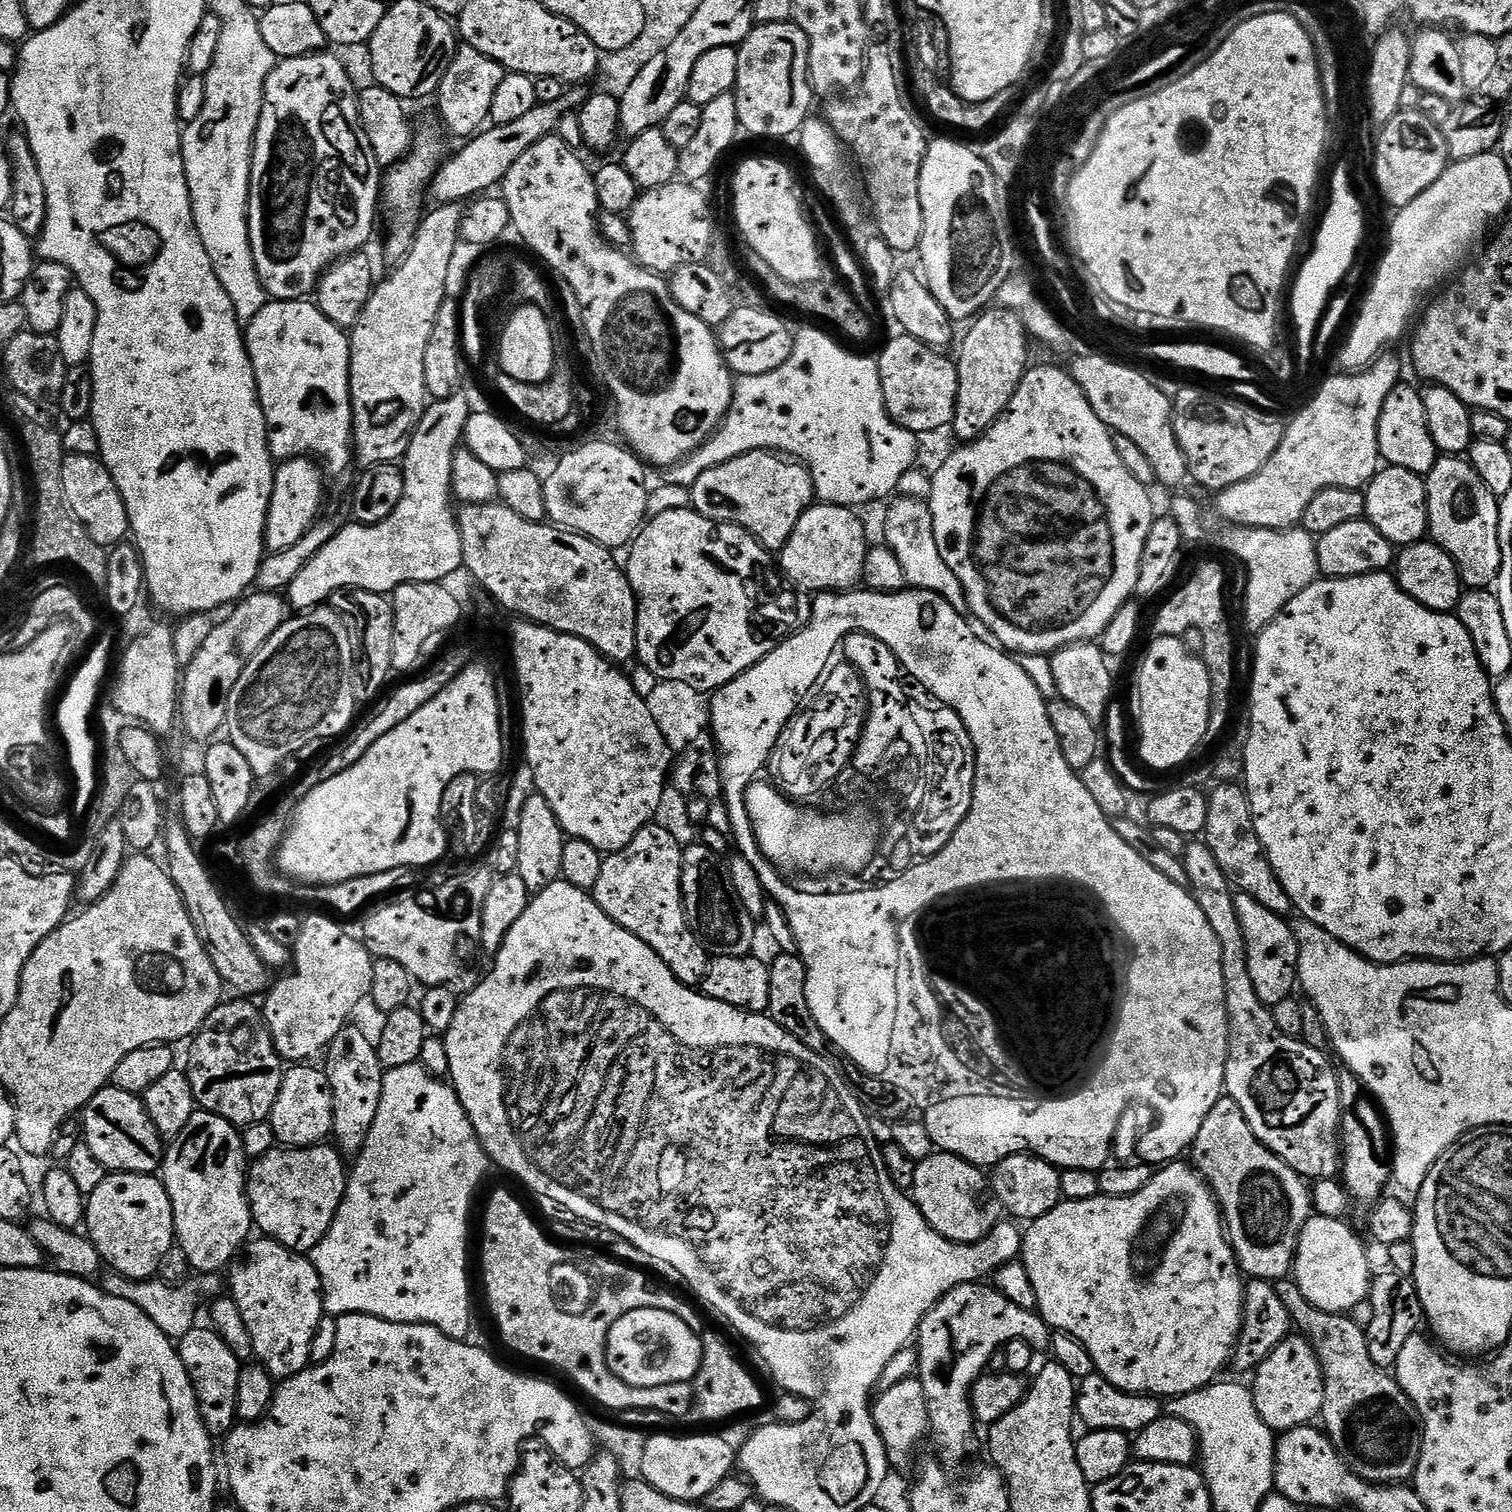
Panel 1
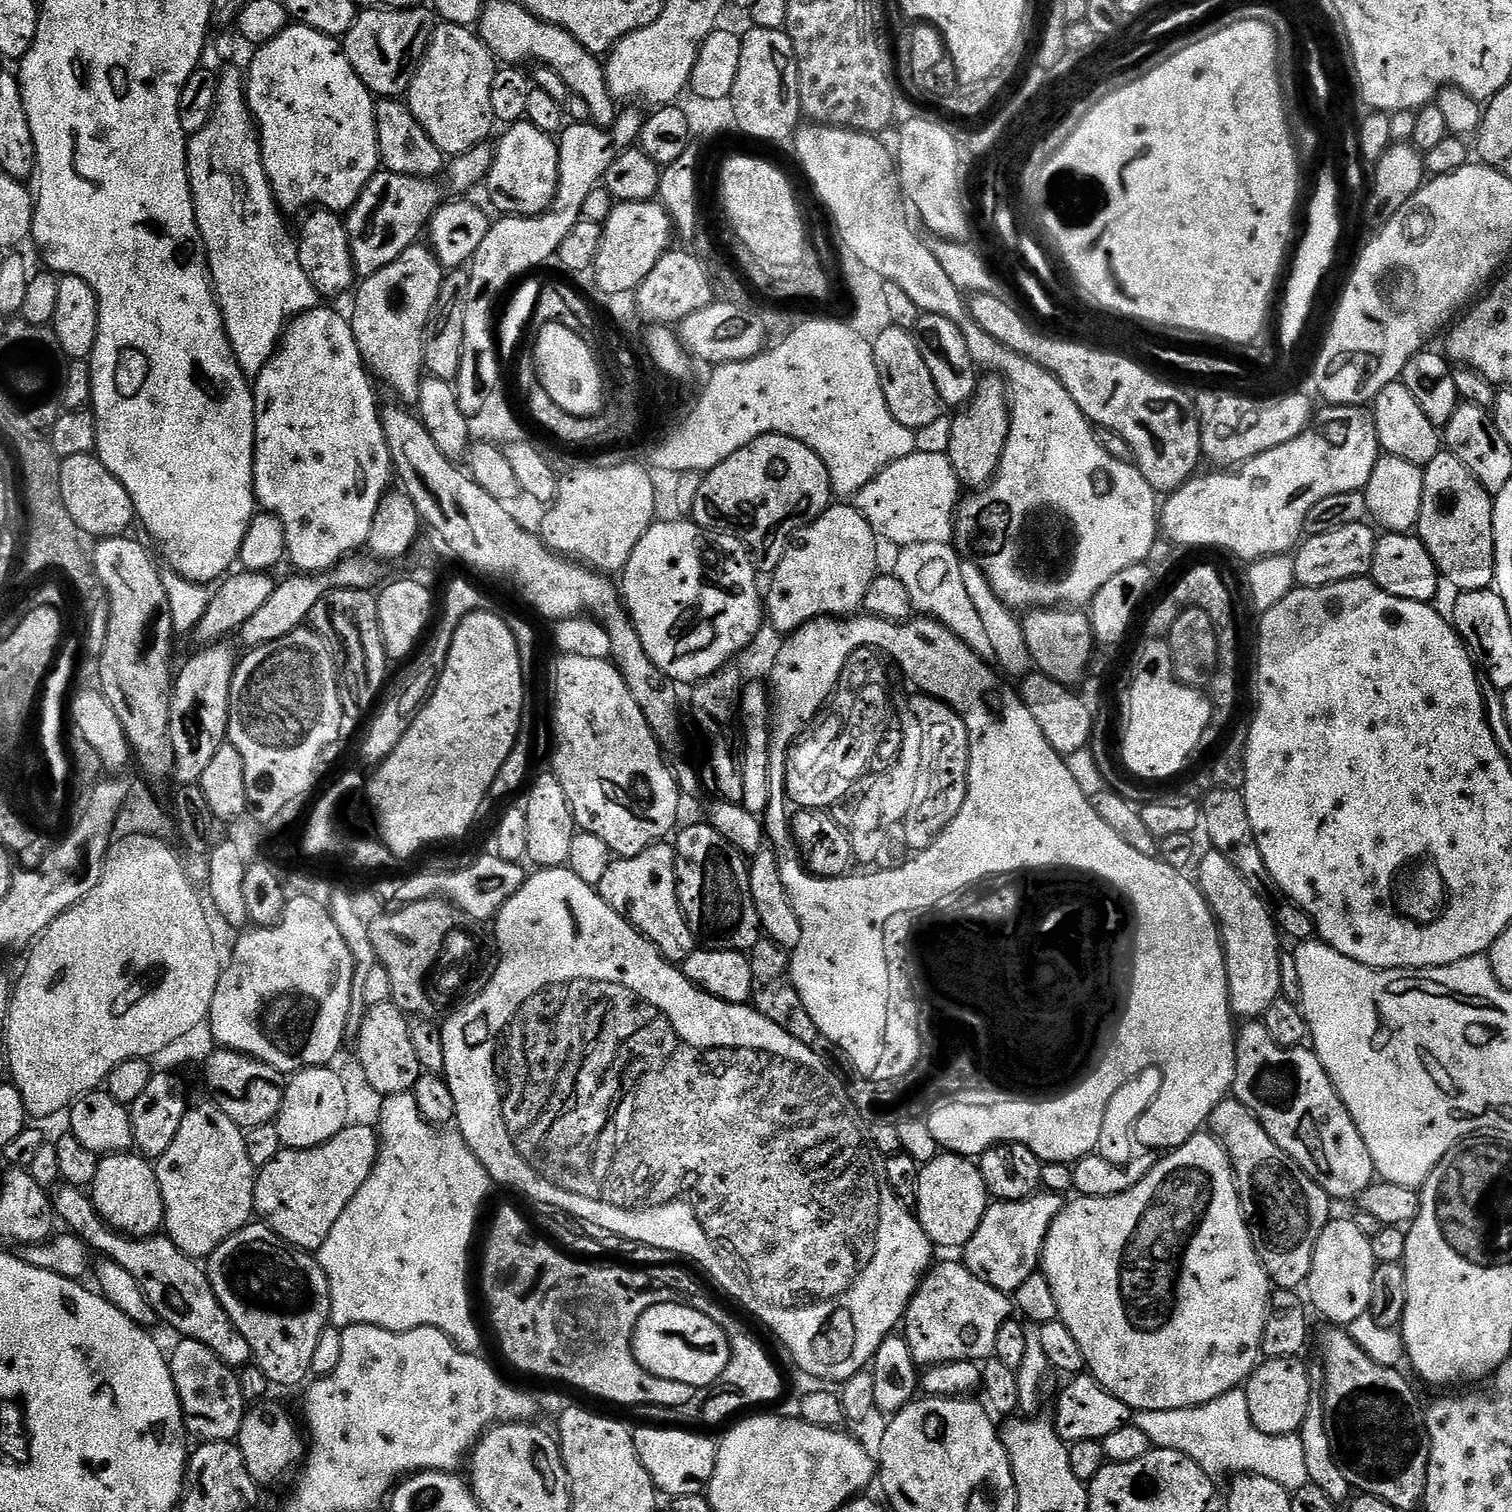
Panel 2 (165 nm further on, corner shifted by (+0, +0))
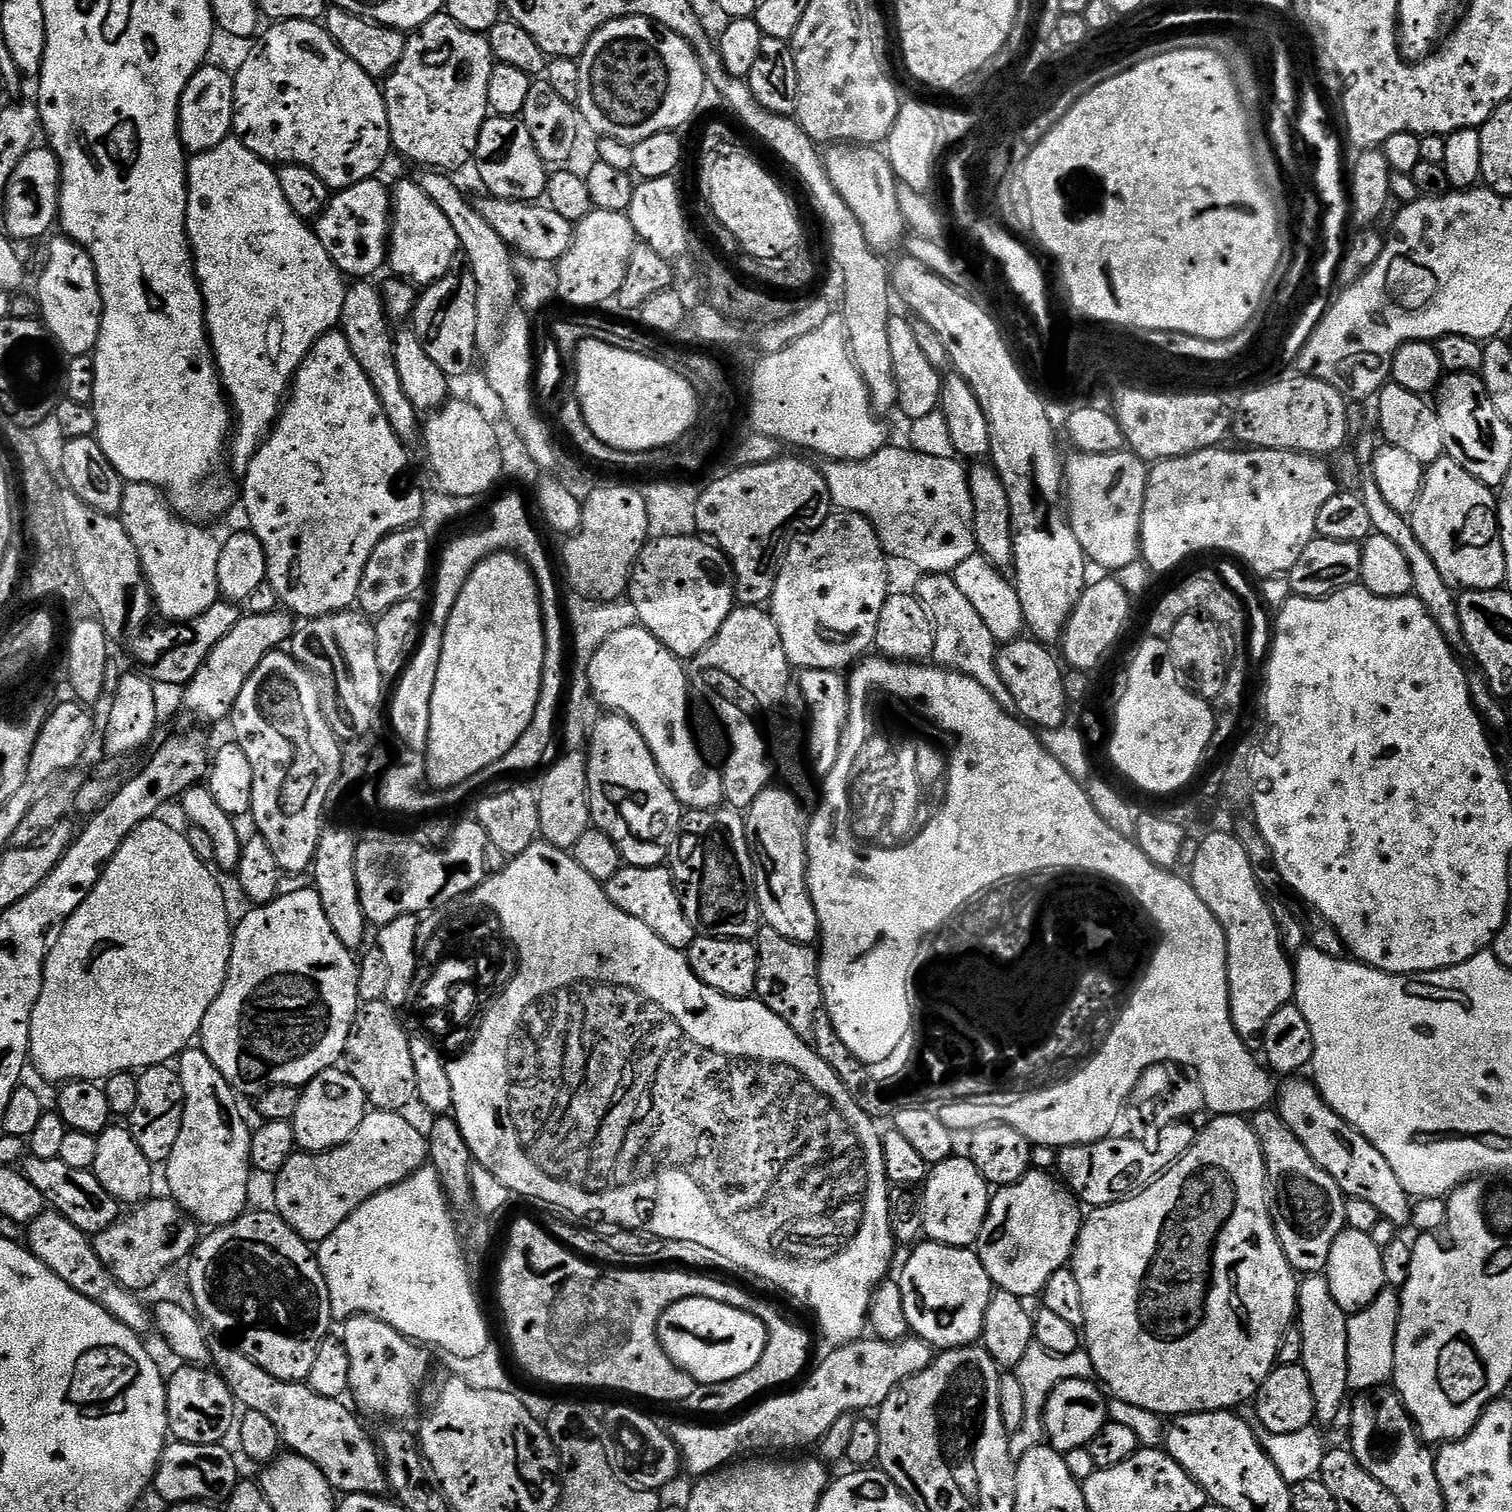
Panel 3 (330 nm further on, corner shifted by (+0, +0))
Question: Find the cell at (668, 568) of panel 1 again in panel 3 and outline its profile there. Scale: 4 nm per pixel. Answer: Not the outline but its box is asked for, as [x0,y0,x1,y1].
[627,535,737,662]

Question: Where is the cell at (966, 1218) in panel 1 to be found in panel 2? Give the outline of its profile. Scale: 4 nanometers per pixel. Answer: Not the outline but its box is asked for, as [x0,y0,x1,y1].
[914,1154,989,1249]

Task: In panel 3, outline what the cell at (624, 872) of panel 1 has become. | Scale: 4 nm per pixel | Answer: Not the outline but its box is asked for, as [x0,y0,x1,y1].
[603,866,698,950]

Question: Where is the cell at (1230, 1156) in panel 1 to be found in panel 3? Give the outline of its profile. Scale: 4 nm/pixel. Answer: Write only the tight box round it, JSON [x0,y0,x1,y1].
[1250,1110,1345,1274]

